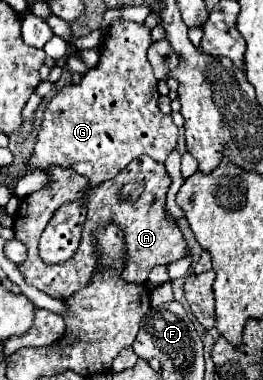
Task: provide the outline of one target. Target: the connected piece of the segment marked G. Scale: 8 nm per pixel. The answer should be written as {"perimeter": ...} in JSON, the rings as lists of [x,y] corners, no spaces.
{"perimeter":[[[112,21],[108,35],[100,43],[100,59],[98,67],[88,69],[80,83],[66,83],[60,87],[54,97],[50,99],[44,121],[38,131],[32,155],[24,161],[26,169],[30,171],[44,171],[48,167],[64,167],[74,169],[80,175],[90,179],[90,185],[98,185],[116,177],[134,157],[148,155],[158,163],[164,163],[168,153],[178,143],[178,127],[172,123],[170,115],[164,115],[158,109],[158,91],[156,91],[156,77],[152,73],[152,65],[146,57],[148,47],[152,45],[152,31],[144,23],[134,21]]]}

